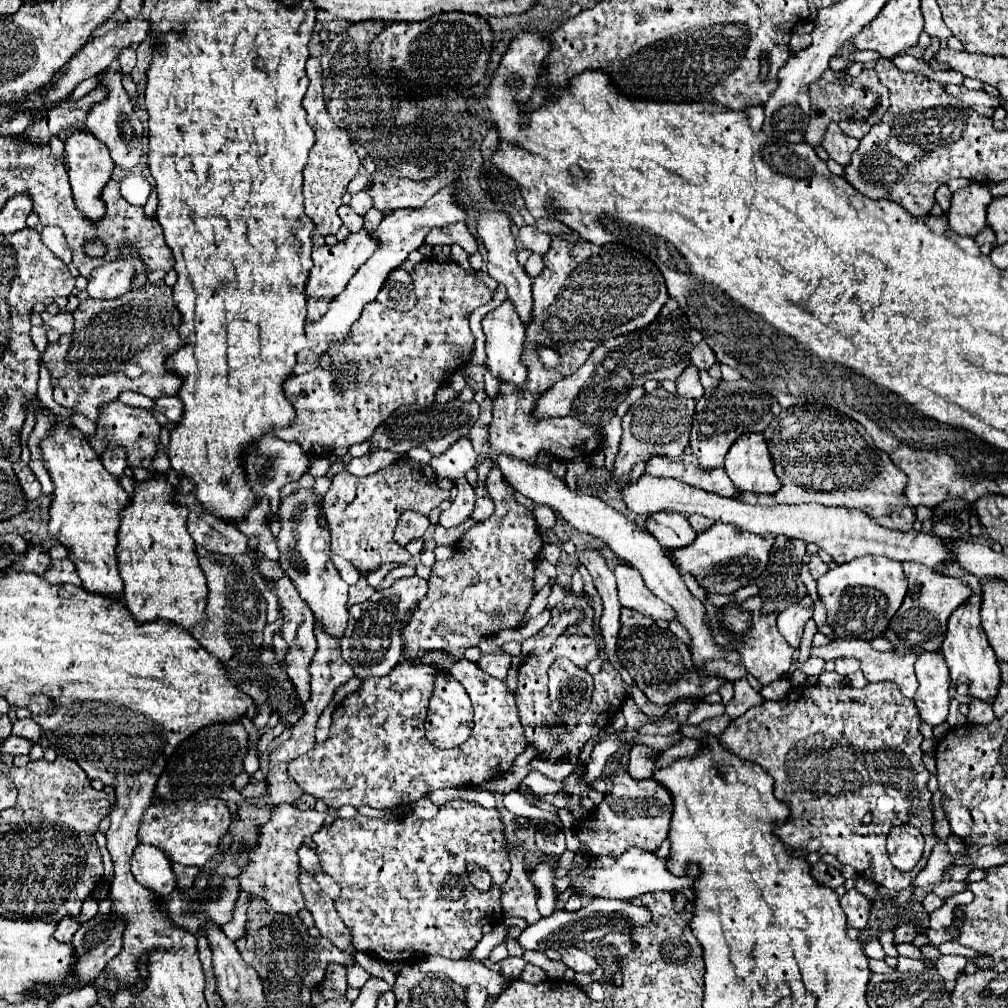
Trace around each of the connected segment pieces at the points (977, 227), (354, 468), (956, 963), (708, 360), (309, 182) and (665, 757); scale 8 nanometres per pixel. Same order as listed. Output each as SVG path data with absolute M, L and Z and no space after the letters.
M971 183L967 191L953 193L947 211L949 229L957 235L977 237L987 227L987 201L991 199L989 185L985 183Z
M373 451L373 453L367 453L363 457L357 457L357 459L351 459L347 463L347 471L351 471L353 475L371 475L387 465L391 465L399 455L391 453L391 451Z
M941 955L941 959L937 961L937 971L941 973L945 983L945 992L951 993L955 989L955 979L957 975L965 969L967 965L967 957L955 957L955 955Z
M699 341L691 351L691 363L699 369L709 369L715 363L715 353L705 341Z
M309 57L307 61L307 77L309 77L309 89L305 93L303 99L303 107L307 111L307 121L311 125L311 129L315 131L315 145L309 151L309 161L303 169L303 199L305 199L305 213L311 217L311 221L315 223L315 229L321 235L335 235L337 229L343 225L337 209L341 207L341 197L347 191L349 181L357 175L359 169L359 157L347 137L345 131L341 131L333 119L329 117L327 109L325 109L325 99L323 99L323 89L321 89L321 65L319 59Z
M683 739L683 741L679 741L675 747L663 751L663 753L655 759L655 767L661 769L661 767L667 767L669 763L673 763L673 761L677 761L677 759L681 759L681 757L693 757L693 755L697 755L699 747L701 747L701 743L699 743L697 739Z

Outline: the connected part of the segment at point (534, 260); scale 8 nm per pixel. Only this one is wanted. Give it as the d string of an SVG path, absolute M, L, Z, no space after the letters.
M531 255L529 261L525 263L525 271L527 271L527 275L531 279L535 279L543 271L543 259L541 259L541 255Z

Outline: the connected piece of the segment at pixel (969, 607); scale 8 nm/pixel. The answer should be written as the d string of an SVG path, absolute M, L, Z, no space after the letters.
M955 559L943 563L943 567L937 567L937 573L945 575L945 577L955 577L955 579L967 583L971 587L971 591L973 591L949 615L947 635L945 635L945 641L941 643L941 651L943 651L945 659L947 659L949 671L951 671L951 679L957 681L957 683L967 683L971 695L991 703L995 699L995 695L997 695L1001 671L999 671L999 663L997 663L995 651L991 651L987 635L981 629L981 617L979 617L979 609L981 609L981 583L979 583L979 579L975 575L969 575L967 571L963 571L963 567L959 567L959 563L955 563Z

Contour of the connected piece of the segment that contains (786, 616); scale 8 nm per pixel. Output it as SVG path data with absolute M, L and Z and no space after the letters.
M791 605L785 611L779 613L777 617L777 629L779 633L785 637L785 641L791 647L799 647L801 643L801 635L803 635L803 627L805 621L813 615L811 607L803 607L803 605Z

